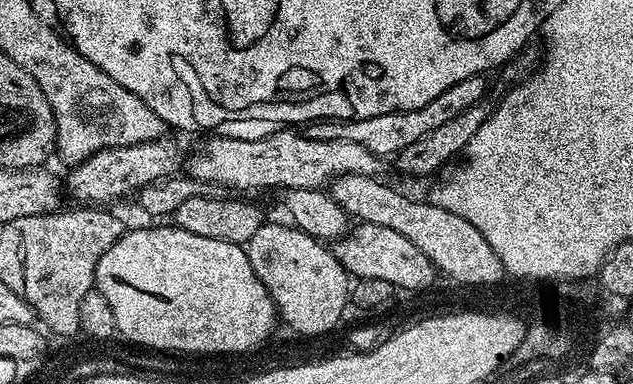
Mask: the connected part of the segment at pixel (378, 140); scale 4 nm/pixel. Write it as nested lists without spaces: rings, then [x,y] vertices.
[[[485,76],[464,79],[456,83],[456,87],[448,87],[444,95],[436,95],[432,103],[424,103],[424,107],[413,109],[412,111],[392,111],[388,115],[372,115],[372,119],[360,119],[359,121],[331,121],[323,119],[311,121],[305,126],[304,132],[308,139],[320,139],[321,141],[347,141],[348,143],[358,143],[360,147],[366,147],[372,151],[379,159],[386,157],[393,158],[404,147],[416,143],[416,139],[428,135],[428,131],[436,131],[436,127],[441,127],[451,119],[456,119],[468,107],[483,104],[486,93]]]

